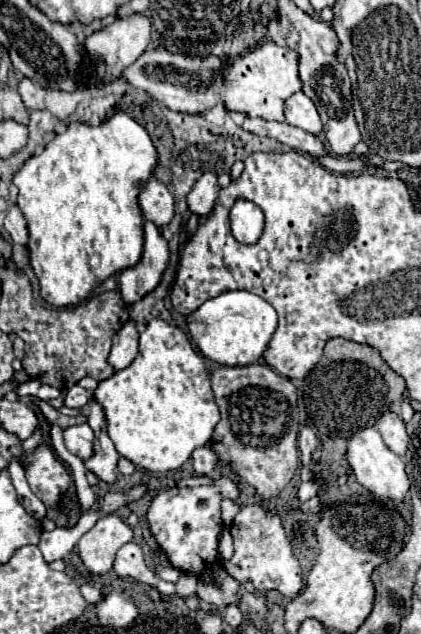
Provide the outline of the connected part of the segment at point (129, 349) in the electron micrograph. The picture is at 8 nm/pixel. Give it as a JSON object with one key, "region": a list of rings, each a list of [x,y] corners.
{"region":[[[129,319],[113,335],[113,349],[111,349],[111,355],[109,355],[109,363],[115,367],[115,371],[131,365],[131,361],[137,355],[137,345],[139,345],[139,333],[137,333],[137,327],[135,327],[135,321]]]}

